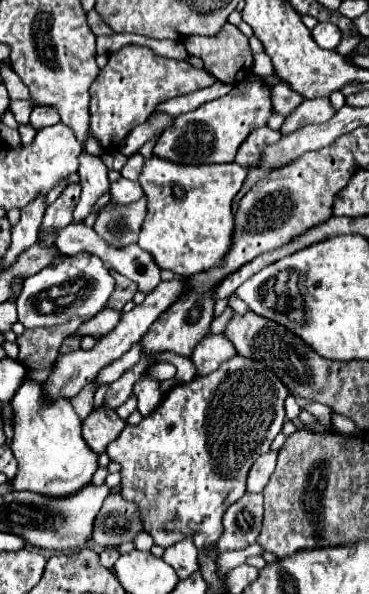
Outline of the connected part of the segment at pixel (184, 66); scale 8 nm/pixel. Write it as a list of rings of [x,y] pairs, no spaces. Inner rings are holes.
[[[125,46],[109,56],[107,66],[99,72],[89,88],[91,94],[91,136],[105,148],[117,150],[127,134],[143,124],[159,104],[179,94],[189,94],[215,84],[215,76],[199,70],[185,60],[169,60],[157,56],[145,46]]]

